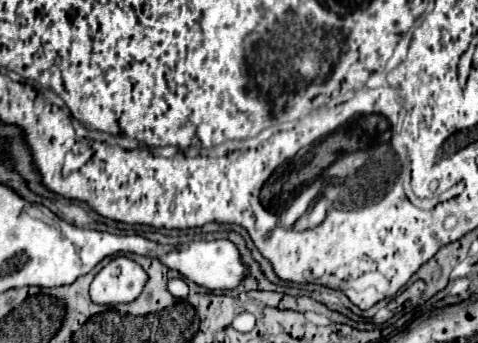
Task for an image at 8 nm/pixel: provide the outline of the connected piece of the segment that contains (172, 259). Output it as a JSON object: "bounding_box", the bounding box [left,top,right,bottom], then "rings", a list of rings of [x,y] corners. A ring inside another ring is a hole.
{"bounding_box":[152,239,244,291],"rings":[[[228,239],[192,241],[182,249],[170,249],[170,251],[164,251],[160,245],[156,245],[156,249],[152,249],[152,257],[154,255],[164,265],[168,265],[168,269],[174,269],[174,271],[182,273],[186,279],[190,279],[196,285],[202,285],[202,287],[206,287],[210,291],[232,289],[244,277],[244,265],[240,263],[240,253],[238,253],[236,245],[232,241],[228,241]]]}

